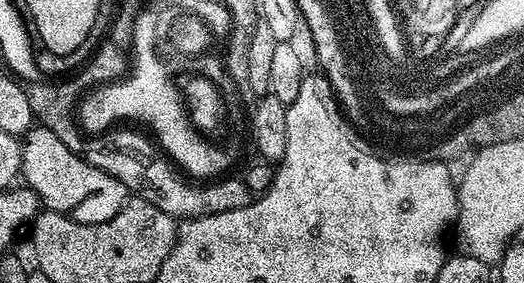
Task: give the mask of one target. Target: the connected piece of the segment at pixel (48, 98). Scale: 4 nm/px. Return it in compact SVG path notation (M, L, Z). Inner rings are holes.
M111 29L109 33L114 37L113 42L106 45L104 50L98 50L98 59L92 66L86 66L85 74L75 73L73 76L63 77L61 79L63 82L56 82L60 80L31 81L26 86L28 104L32 104L32 112L37 125L48 128L48 132L60 136L60 144L64 144L75 152L83 149L81 147L82 134L78 131L77 124L74 123L74 113L78 110L77 102L81 103L87 92L121 79L128 70L128 51L131 49L132 43L126 38L126 30Z

